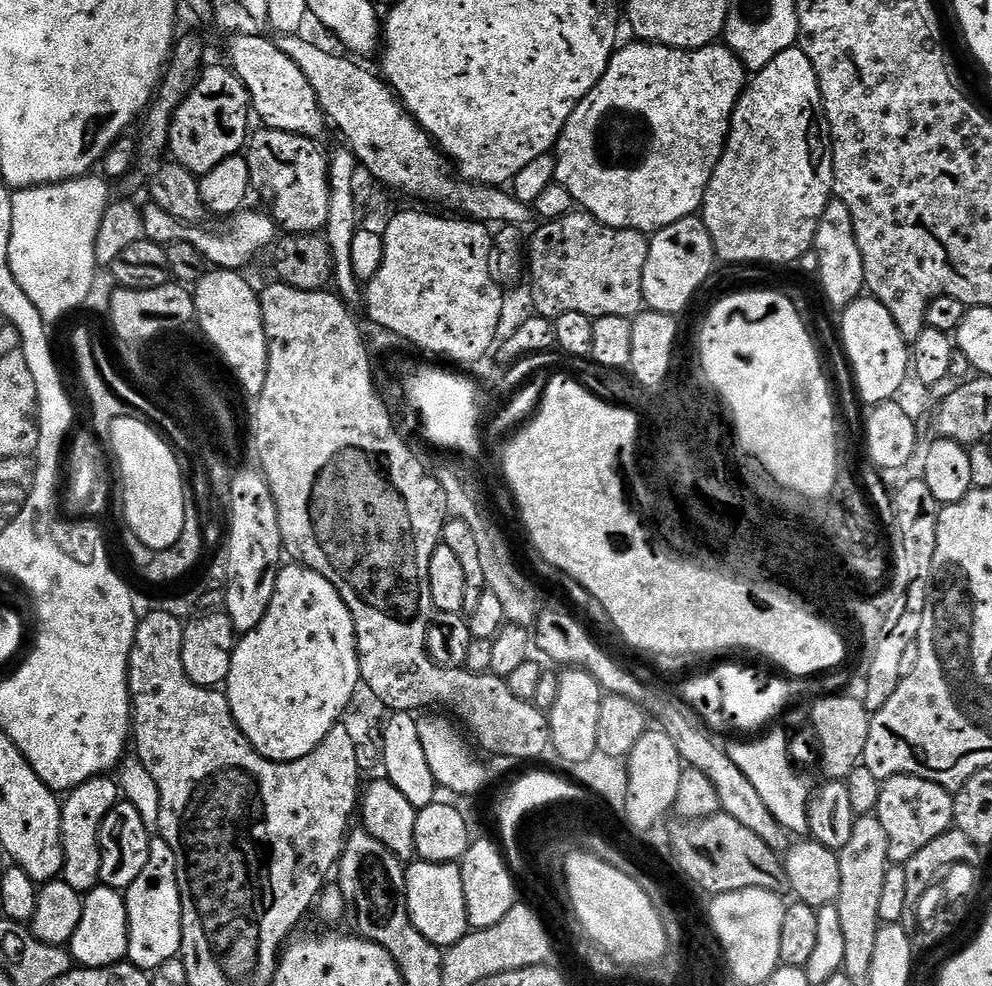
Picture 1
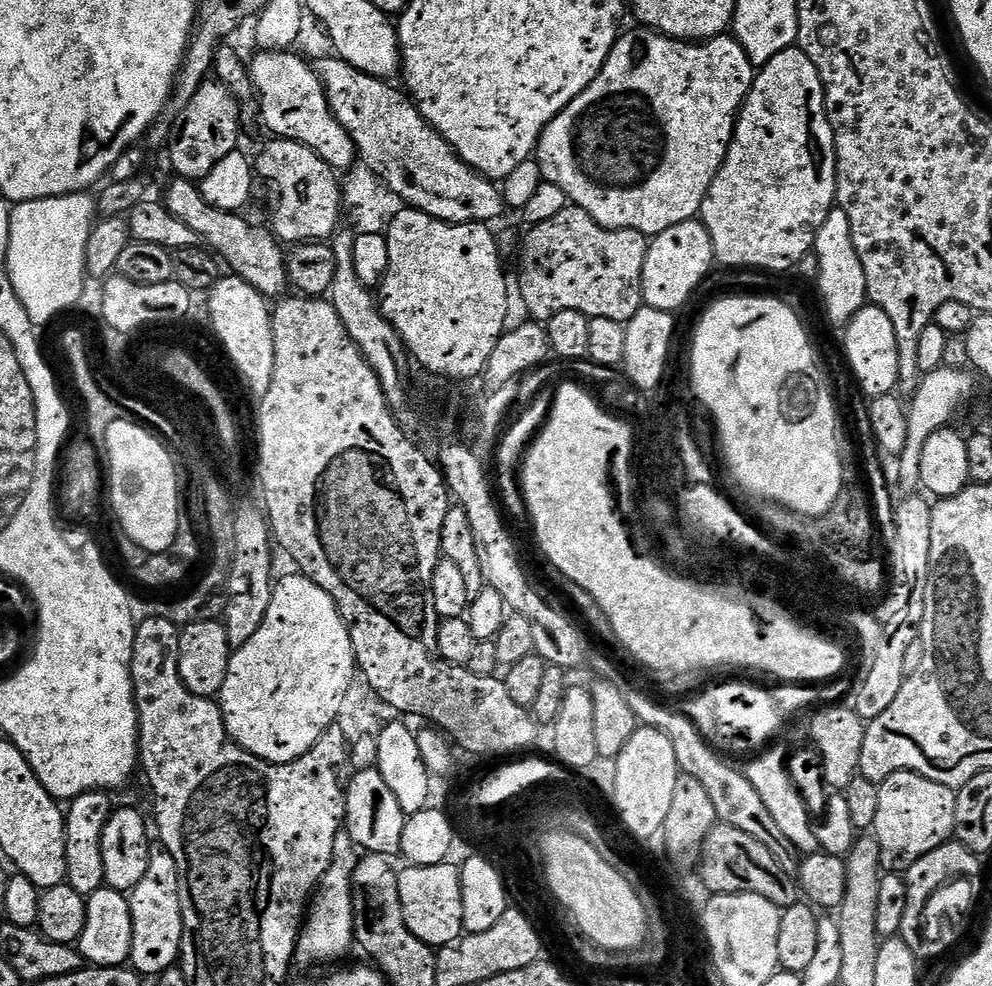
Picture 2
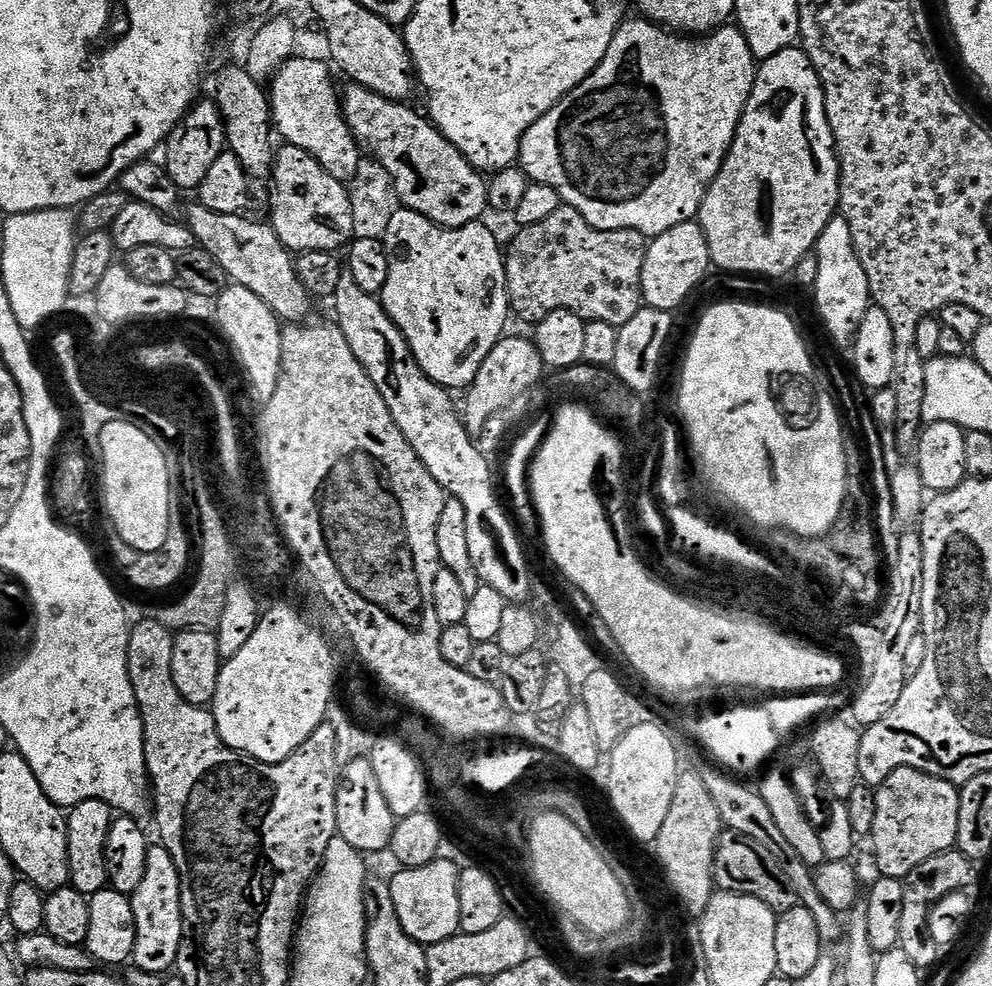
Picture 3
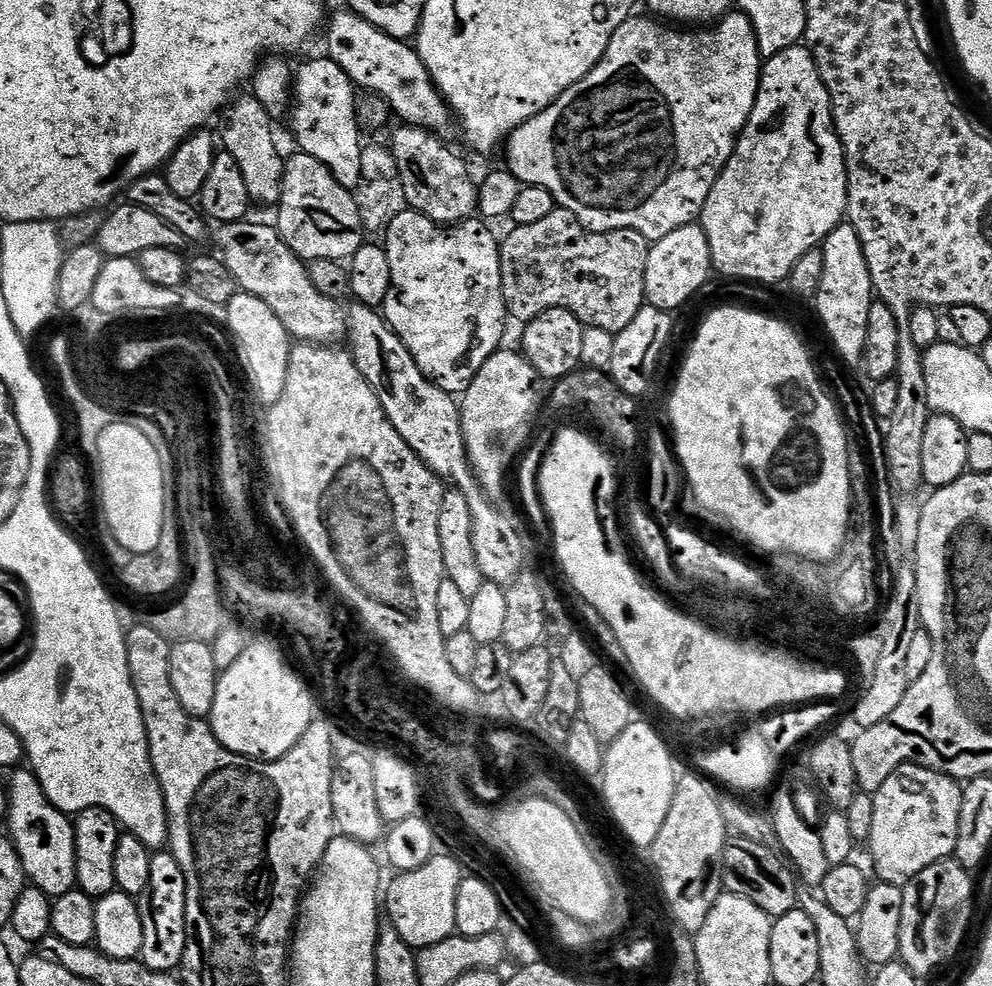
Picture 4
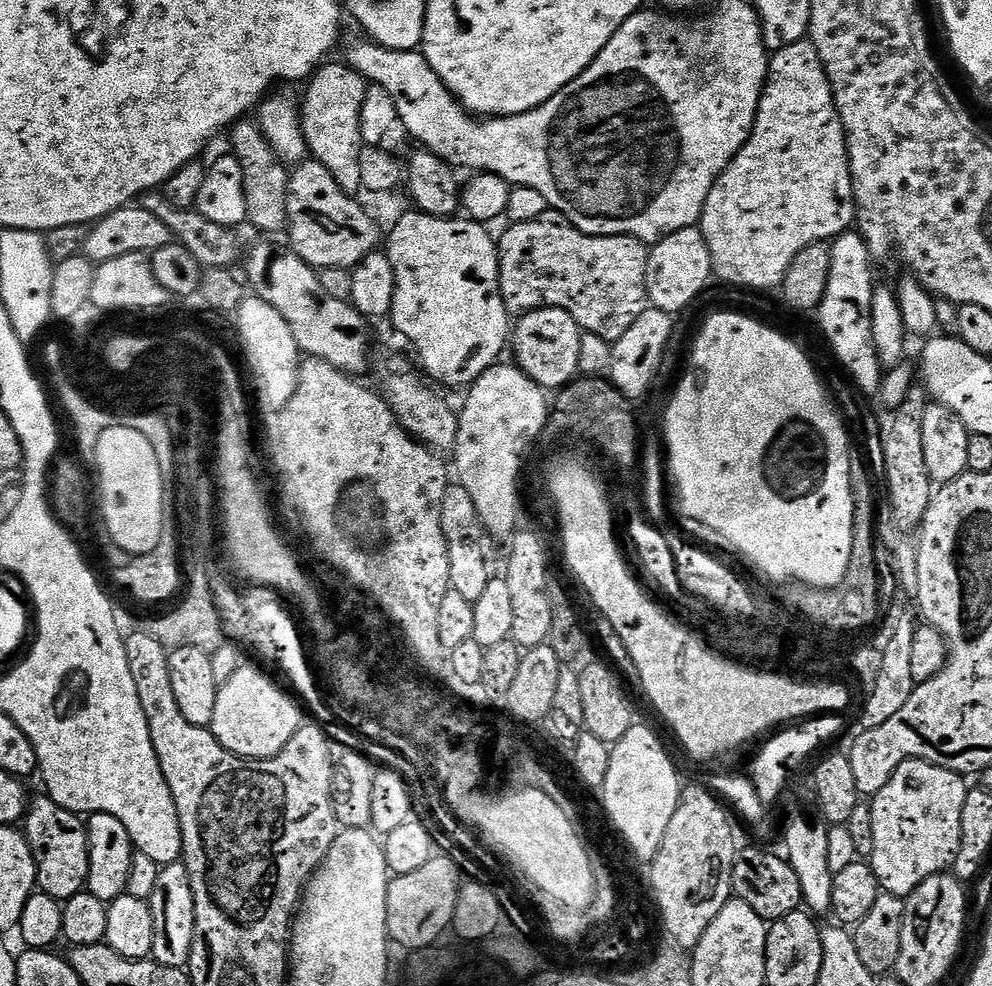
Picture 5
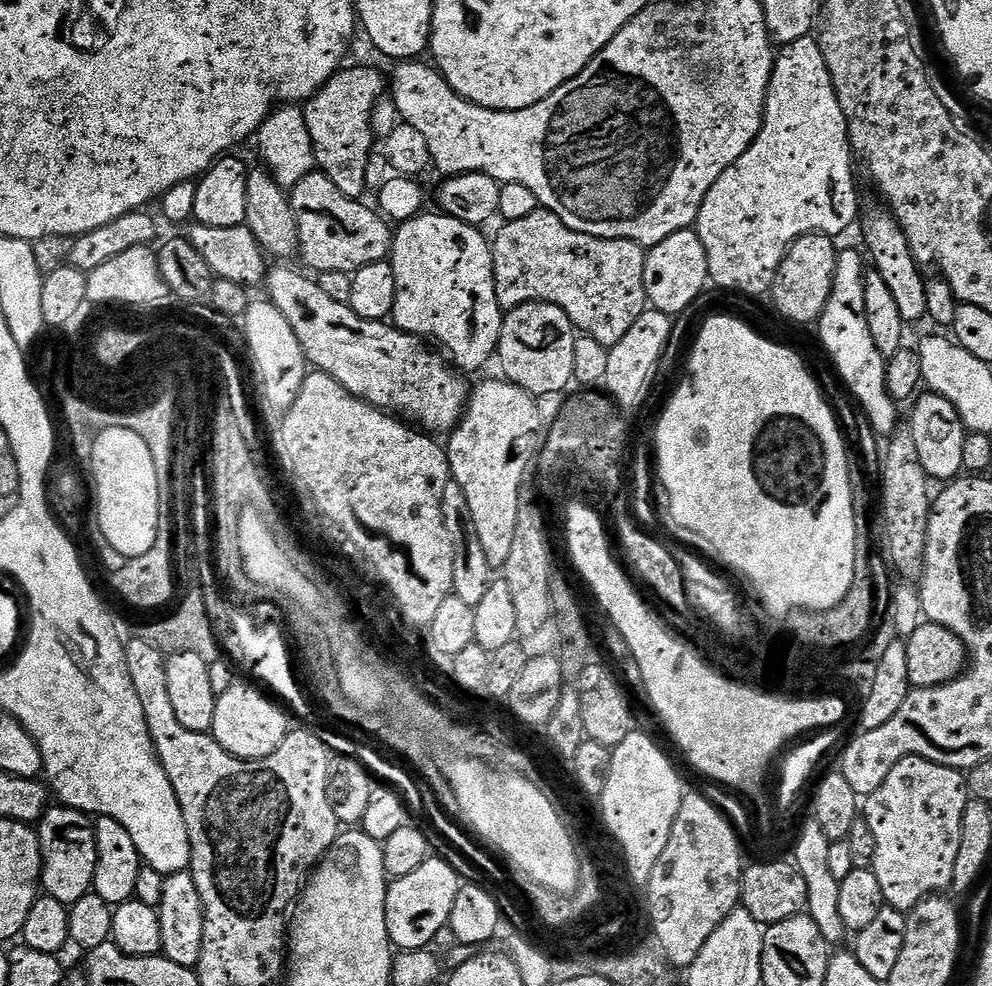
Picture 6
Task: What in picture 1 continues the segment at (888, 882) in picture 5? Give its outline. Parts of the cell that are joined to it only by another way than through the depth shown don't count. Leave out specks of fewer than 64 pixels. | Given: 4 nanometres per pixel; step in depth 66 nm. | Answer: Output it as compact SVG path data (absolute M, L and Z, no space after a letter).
M891 776L881 783L880 801L874 815L886 830L886 839L890 841L888 859L893 865L903 866L918 850L923 850L953 827L953 799L953 793L949 789L917 776Z

